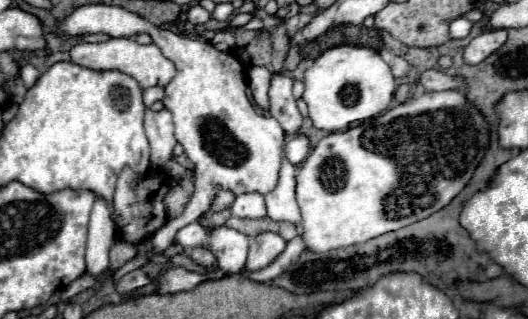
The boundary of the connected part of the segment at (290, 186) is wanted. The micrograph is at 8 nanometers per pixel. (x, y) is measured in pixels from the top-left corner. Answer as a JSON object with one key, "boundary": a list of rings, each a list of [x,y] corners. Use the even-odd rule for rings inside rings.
{"boundary":[[[282,159],[280,175],[276,187],[264,195],[266,199],[266,213],[274,221],[290,221],[290,223],[300,223],[300,209],[296,203],[296,167],[288,161]]]}

